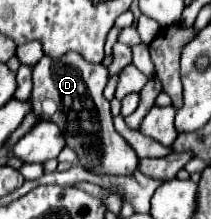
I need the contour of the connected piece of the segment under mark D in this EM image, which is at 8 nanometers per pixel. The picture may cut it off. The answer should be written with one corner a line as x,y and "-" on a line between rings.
69,53
61,61
53,61
49,57
41,59
33,67
31,77
33,77
31,103
35,113
41,115
41,103
45,99
51,99
57,105
55,113
49,119
61,127
61,131
65,133
67,147
77,151
81,165
97,173
111,173
111,175
131,175
135,171
139,163
137,153
115,131
109,103
103,97
103,89
107,85
107,69
103,65
99,63
93,65
89,61
85,63
85,59
77,57
75,53

